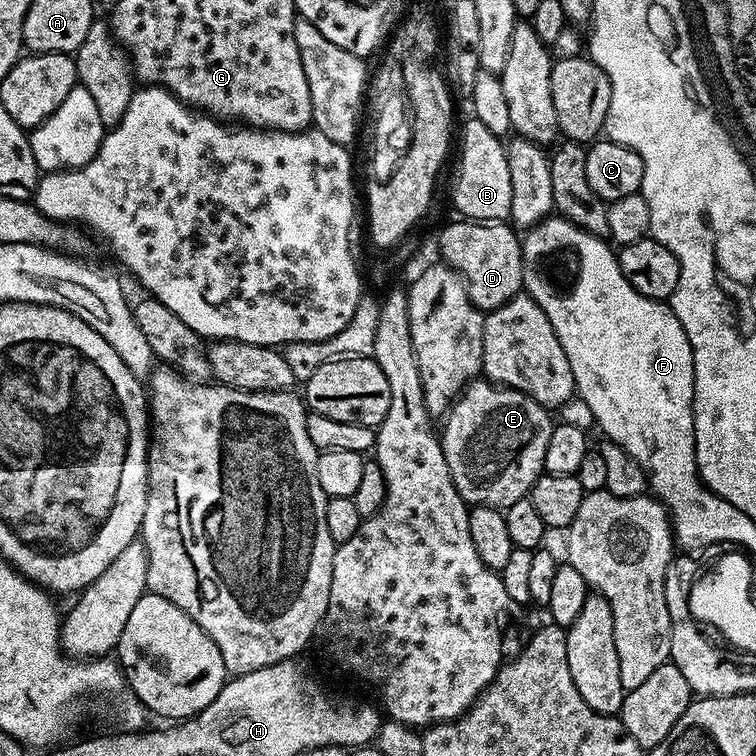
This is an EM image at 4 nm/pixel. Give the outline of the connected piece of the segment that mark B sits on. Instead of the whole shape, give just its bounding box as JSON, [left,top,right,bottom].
[452,118,510,222]

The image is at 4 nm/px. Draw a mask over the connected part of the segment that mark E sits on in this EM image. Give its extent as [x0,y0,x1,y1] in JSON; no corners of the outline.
[439,378,554,510]

